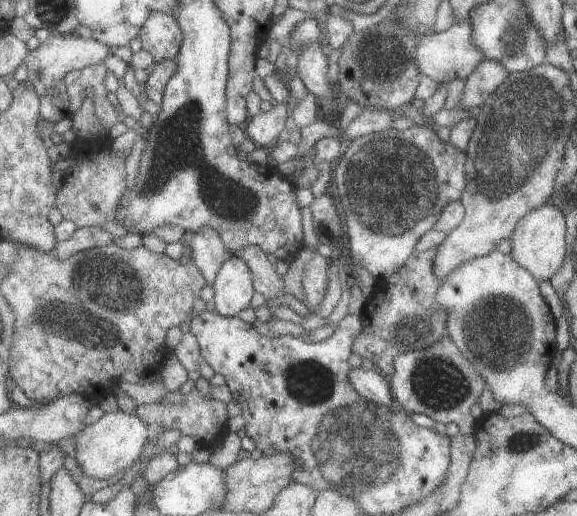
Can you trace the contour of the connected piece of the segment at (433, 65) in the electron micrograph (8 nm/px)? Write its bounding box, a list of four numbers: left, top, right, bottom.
[415,20,484,83]

